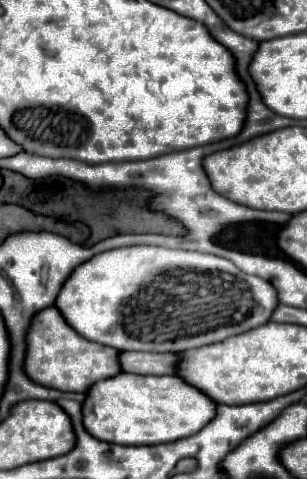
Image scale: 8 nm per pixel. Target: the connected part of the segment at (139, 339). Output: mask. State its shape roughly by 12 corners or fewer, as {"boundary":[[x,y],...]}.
{"boundary":[[151,245],[71,273],[85,339],[187,351],[271,321],[269,281]]}

